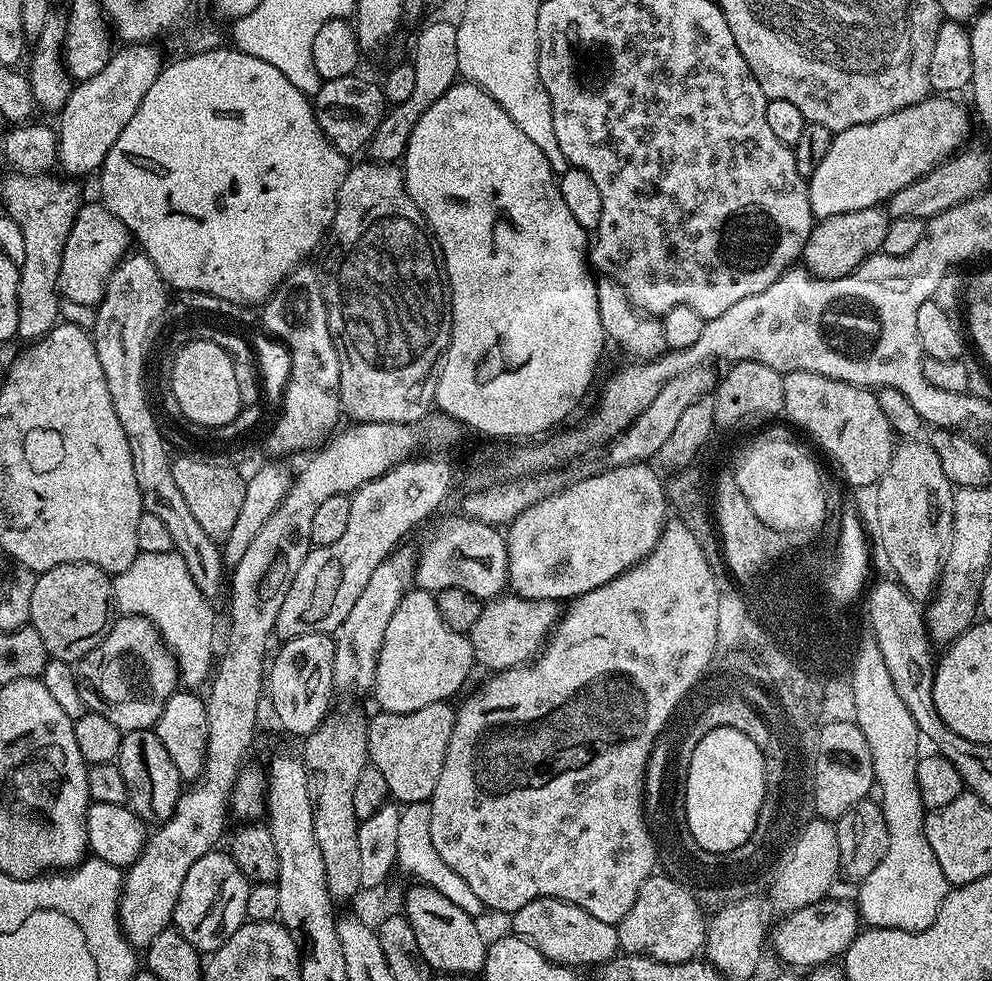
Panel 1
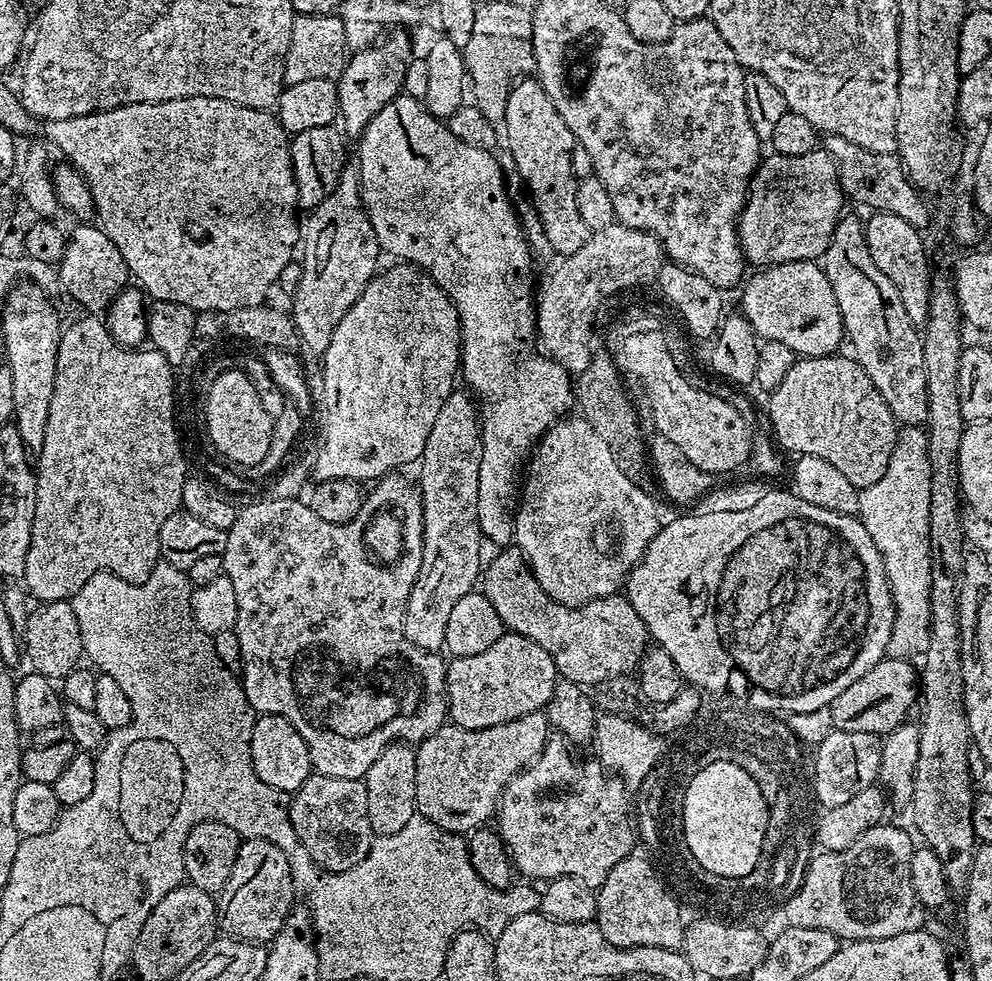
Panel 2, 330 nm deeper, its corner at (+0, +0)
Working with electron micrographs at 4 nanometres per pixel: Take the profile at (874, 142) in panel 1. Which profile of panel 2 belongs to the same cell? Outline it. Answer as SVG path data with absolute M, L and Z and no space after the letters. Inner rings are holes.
M817 150L801 156L772 154L769 157L769 160L768 157L761 159L740 212L738 231L745 261L756 264L752 266L794 260L819 261L830 246L846 203L832 155Z

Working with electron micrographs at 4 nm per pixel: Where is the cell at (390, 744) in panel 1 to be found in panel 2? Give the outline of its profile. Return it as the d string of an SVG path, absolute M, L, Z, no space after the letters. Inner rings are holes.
M540 710L501 720L485 728L464 727L455 722L441 724L415 745L417 813L440 828L461 834L487 825L508 777L525 762L531 761L549 736L550 723Z

